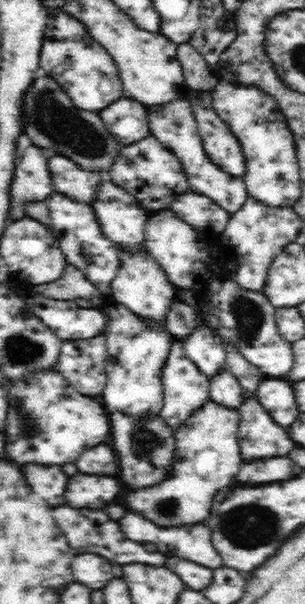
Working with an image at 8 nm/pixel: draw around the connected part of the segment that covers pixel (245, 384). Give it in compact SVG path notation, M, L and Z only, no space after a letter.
M225 342L225 368L237 378L237 382L243 392L244 398L253 396L254 390L266 379L266 375L259 371L258 367L250 364L242 355L231 345L231 342Z

